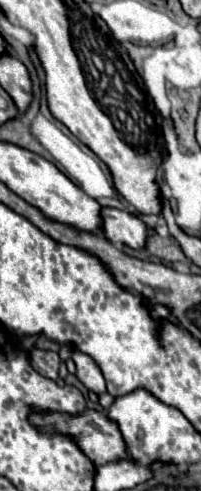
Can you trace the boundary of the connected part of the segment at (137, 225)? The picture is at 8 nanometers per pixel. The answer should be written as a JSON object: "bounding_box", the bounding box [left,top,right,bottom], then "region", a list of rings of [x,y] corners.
{"bounding_box":[101,208,149,250],"region":[[[103,208],[101,216],[103,216],[105,236],[113,244],[123,242],[135,250],[141,250],[147,246],[149,230],[137,216],[127,214],[125,210],[115,210],[115,208]]]}

